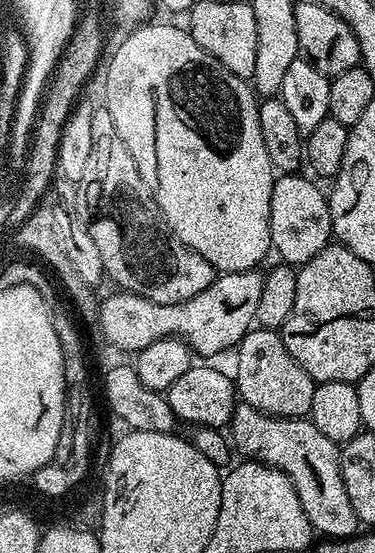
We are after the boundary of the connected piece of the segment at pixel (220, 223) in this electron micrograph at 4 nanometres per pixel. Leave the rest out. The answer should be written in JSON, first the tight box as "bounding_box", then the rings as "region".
{"bounding_box":[103,22,275,274],"region":[[[146,22],[146,23],[144,23],[144,24],[142,24],[142,25],[140,25],[140,26],[137,26],[137,27],[134,27],[134,28],[133,28],[133,29],[132,29],[132,31],[130,31],[130,32],[133,32],[133,33],[131,33],[131,34],[130,34],[130,36],[129,36],[129,37],[127,37],[127,38],[126,38],[126,40],[125,40],[125,41],[123,41],[123,42],[122,42],[122,44],[121,44],[121,45],[119,45],[119,46],[118,46],[118,48],[117,48],[117,53],[115,53],[115,54],[114,54],[114,56],[113,56],[113,57],[111,57],[111,58],[110,58],[110,60],[109,60],[109,69],[107,69],[107,70],[106,70],[106,72],[105,72],[105,100],[103,100],[103,106],[104,106],[104,108],[105,108],[105,109],[106,109],[106,110],[108,110],[108,111],[109,111],[109,113],[110,113],[110,114],[111,114],[111,122],[115,122],[115,130],[116,130],[116,131],[117,131],[117,133],[118,133],[118,134],[119,134],[119,138],[123,138],[123,146],[127,146],[127,150],[131,150],[131,158],[135,158],[135,166],[139,166],[139,174],[143,174],[143,182],[147,182],[147,186],[148,186],[148,187],[149,187],[149,189],[150,189],[150,190],[151,190],[151,194],[152,194],[152,195],[153,195],[153,197],[154,197],[154,198],[155,198],[155,202],[156,202],[156,203],[157,203],[157,205],[158,205],[158,206],[159,206],[159,210],[160,210],[160,211],[161,211],[161,212],[162,212],[162,214],[163,214],[163,215],[164,215],[164,216],[165,216],[165,220],[166,220],[166,221],[167,221],[167,223],[168,223],[168,224],[169,224],[169,225],[170,225],[170,226],[171,226],[171,230],[172,230],[172,231],[173,231],[173,232],[174,232],[174,233],[175,233],[175,234],[176,234],[176,236],[177,236],[177,237],[178,237],[178,238],[179,238],[179,239],[180,239],[180,240],[182,240],[182,242],[184,242],[184,243],[185,243],[185,245],[186,245],[186,246],[187,246],[187,247],[188,247],[188,248],[190,248],[190,249],[191,249],[191,250],[195,250],[195,254],[199,254],[199,255],[200,255],[200,256],[202,256],[202,257],[203,257],[203,258],[207,258],[207,262],[211,262],[211,266],[212,266],[212,267],[213,267],[213,268],[216,268],[216,269],[217,269],[217,271],[218,271],[218,273],[221,273],[221,274],[224,274],[224,273],[226,273],[226,272],[252,272],[252,271],[254,271],[254,269],[256,269],[256,268],[257,268],[257,267],[258,267],[258,265],[257,265],[257,263],[259,263],[259,262],[260,262],[260,260],[261,260],[261,259],[263,259],[263,258],[264,258],[264,256],[265,256],[265,255],[267,255],[267,254],[268,254],[268,255],[270,255],[270,252],[271,252],[271,249],[272,249],[272,247],[273,247],[273,243],[272,243],[272,242],[271,242],[271,190],[272,190],[272,189],[273,189],[273,182],[274,182],[274,179],[275,179],[275,169],[274,169],[274,167],[273,167],[273,163],[272,163],[272,162],[271,162],[271,158],[270,158],[270,157],[269,157],[269,155],[268,155],[268,154],[267,154],[267,146],[263,146],[263,134],[262,134],[262,133],[261,133],[261,132],[260,132],[260,130],[259,130],[259,114],[258,114],[258,113],[257,113],[257,105],[258,105],[258,103],[259,103],[259,100],[258,100],[258,97],[257,97],[257,96],[256,96],[256,95],[255,95],[255,92],[254,92],[254,89],[253,89],[253,88],[252,88],[252,87],[250,87],[250,85],[249,85],[249,84],[248,84],[248,83],[246,83],[246,81],[243,81],[243,80],[241,80],[241,79],[240,79],[240,78],[238,78],[238,76],[236,76],[236,75],[235,75],[235,74],[231,74],[231,70],[227,70],[227,66],[223,66],[223,65],[222,65],[222,64],[220,64],[220,63],[219,63],[219,62],[215,62],[215,58],[211,58],[211,54],[207,54],[207,50],[203,50],[203,46],[199,46],[199,42],[195,42],[195,38],[191,38],[191,34],[190,34],[190,33],[189,33],[189,32],[188,32],[188,31],[187,31],[187,30],[186,30],[186,29],[185,29],[185,28],[184,28],[184,27],[181,27],[181,28],[176,28],[176,26],[175,26],[175,25],[173,25],[173,24],[153,24],[153,23],[154,23],[154,22]]]}

